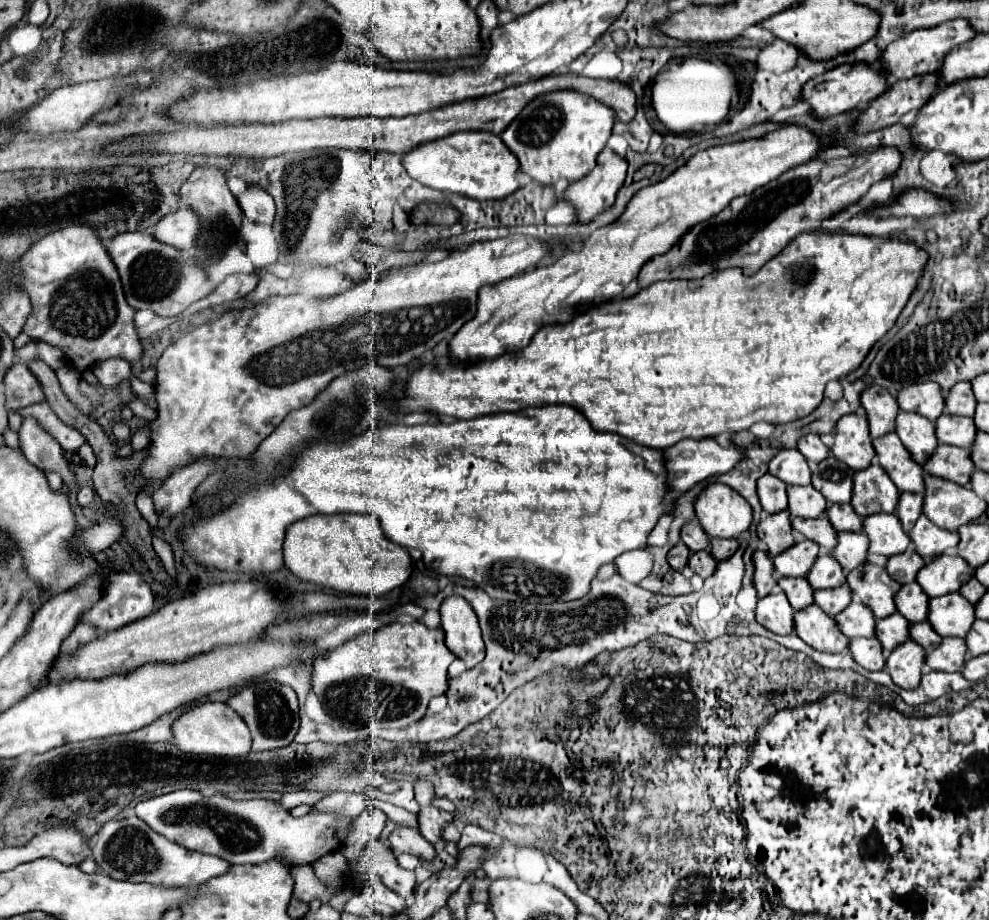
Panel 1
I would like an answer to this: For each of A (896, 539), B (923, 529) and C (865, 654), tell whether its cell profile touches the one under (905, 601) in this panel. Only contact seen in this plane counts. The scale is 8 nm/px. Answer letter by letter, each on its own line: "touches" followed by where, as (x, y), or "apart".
A: apart
B: apart
C: apart

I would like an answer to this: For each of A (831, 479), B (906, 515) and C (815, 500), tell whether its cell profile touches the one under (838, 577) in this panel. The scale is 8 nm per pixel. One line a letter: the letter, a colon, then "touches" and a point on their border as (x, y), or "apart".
A: apart
B: apart
C: apart

